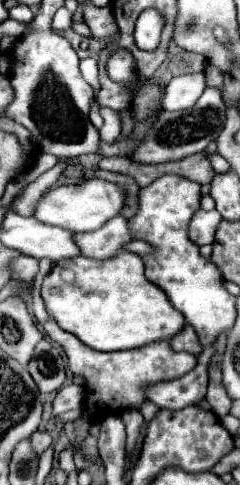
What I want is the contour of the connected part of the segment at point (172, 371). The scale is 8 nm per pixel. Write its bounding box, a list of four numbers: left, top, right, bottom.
[44,316,196,422]

